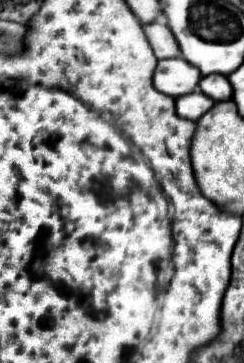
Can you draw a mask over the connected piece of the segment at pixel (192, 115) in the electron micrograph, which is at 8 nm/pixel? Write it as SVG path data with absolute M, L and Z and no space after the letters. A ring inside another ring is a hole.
M194 91L190 95L182 95L176 99L176 113L182 119L198 121L212 105L214 105L214 101L208 99L206 95L202 95L202 91Z

